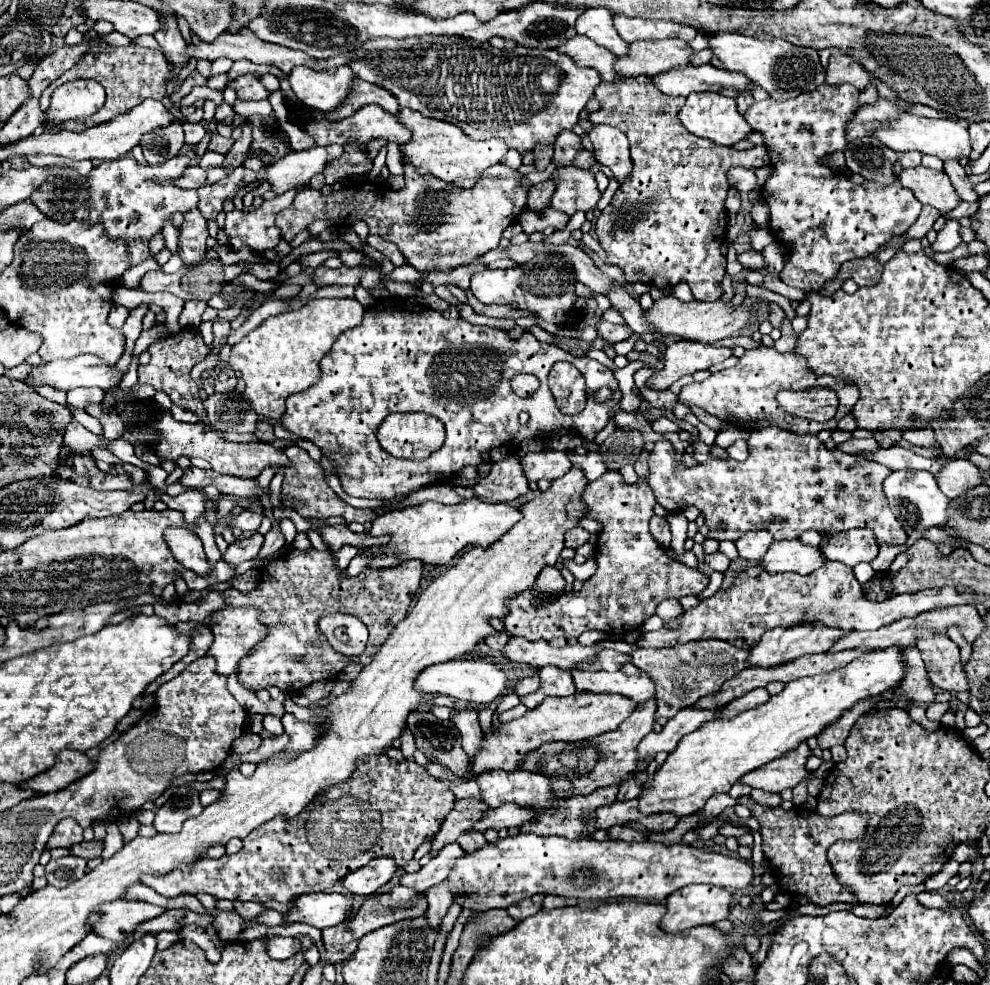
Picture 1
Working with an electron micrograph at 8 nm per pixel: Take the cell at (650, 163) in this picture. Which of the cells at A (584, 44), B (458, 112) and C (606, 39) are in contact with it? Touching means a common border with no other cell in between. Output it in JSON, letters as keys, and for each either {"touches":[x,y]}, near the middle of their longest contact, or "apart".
{"A":{"touches":[612,81]},"B":{"touches":[594,89]},"C":"apart"}

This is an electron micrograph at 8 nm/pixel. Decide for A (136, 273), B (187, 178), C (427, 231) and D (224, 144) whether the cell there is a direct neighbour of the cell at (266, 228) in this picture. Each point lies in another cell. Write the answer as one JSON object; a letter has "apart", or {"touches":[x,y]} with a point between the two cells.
{"A":"apart","B":"apart","C":{"touches":[280,212]},"D":"apart"}

